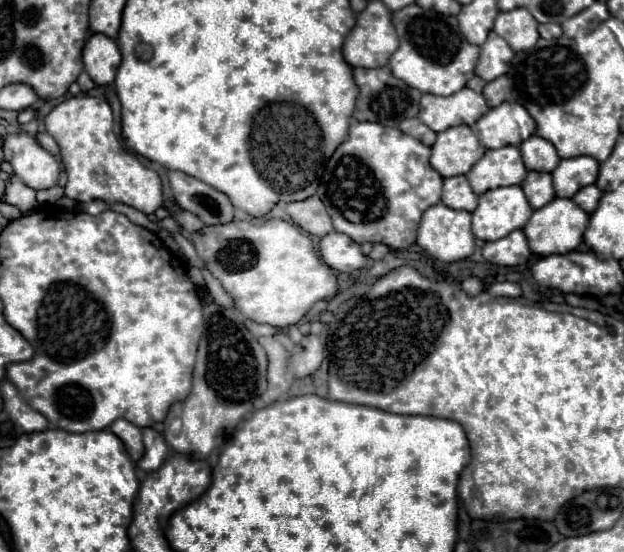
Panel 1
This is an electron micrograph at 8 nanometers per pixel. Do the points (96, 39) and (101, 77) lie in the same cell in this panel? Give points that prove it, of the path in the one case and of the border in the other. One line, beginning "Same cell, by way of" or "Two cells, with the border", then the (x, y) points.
Same cell, by way of (90, 66)

